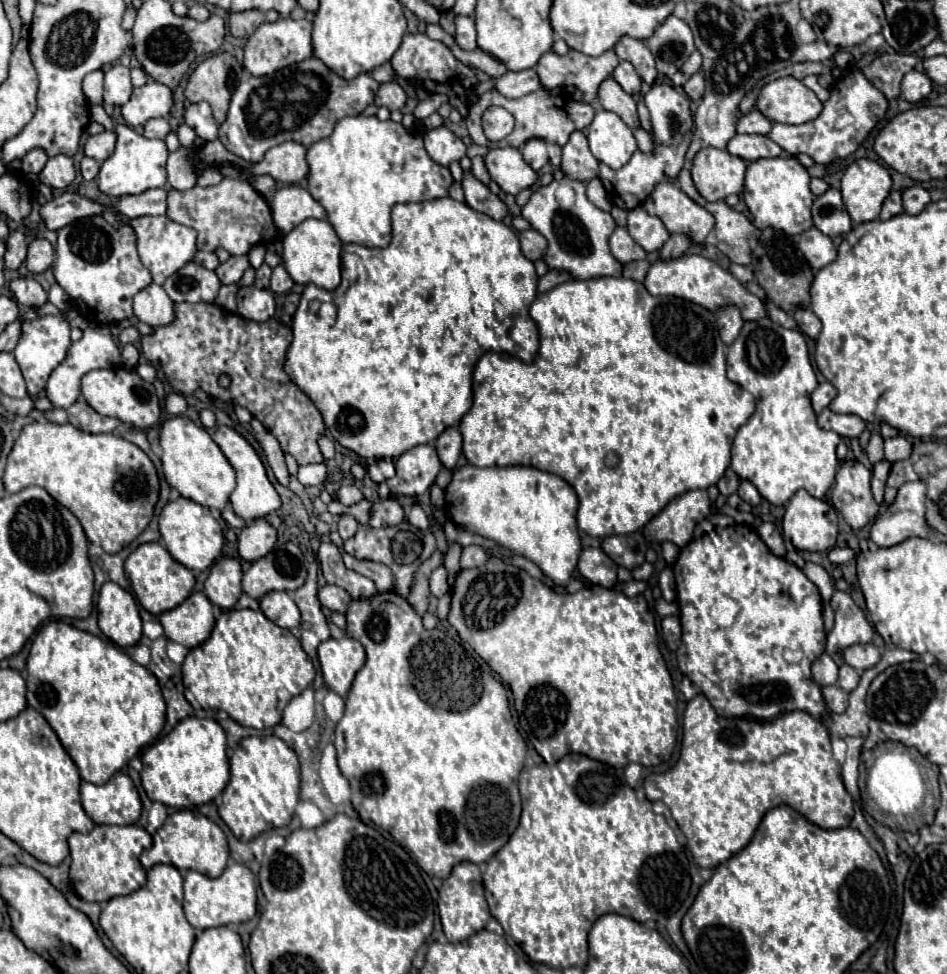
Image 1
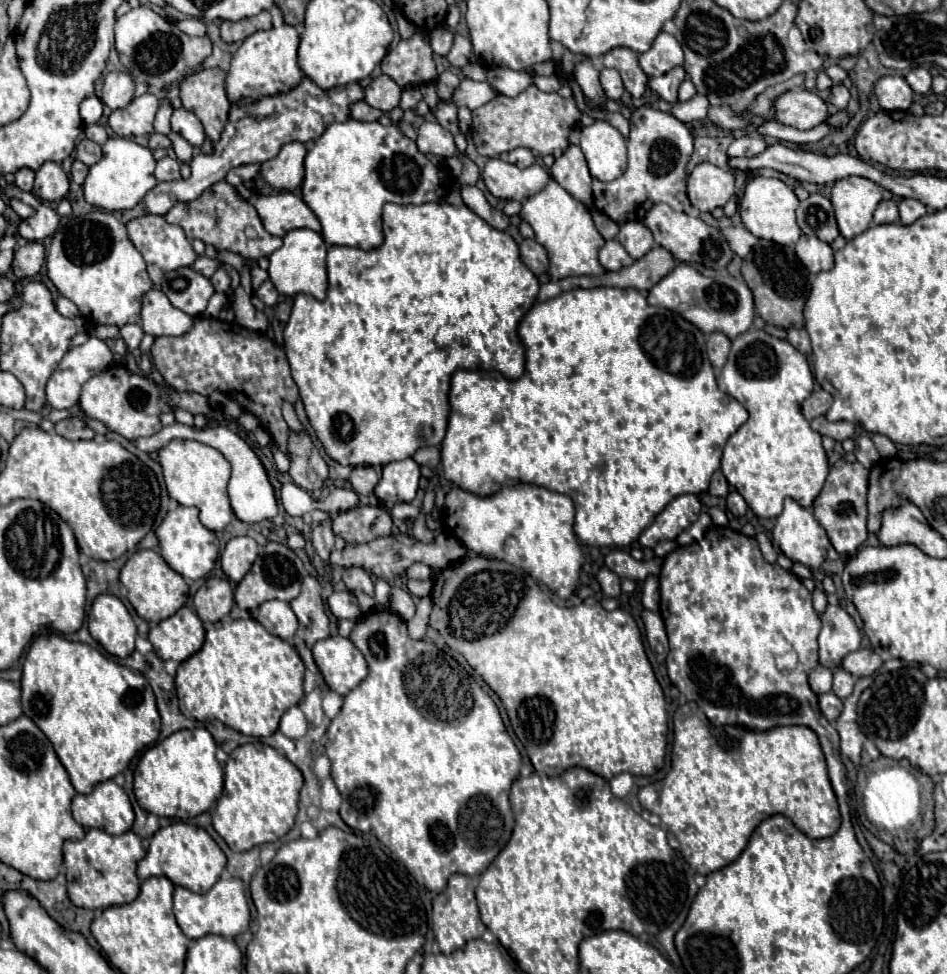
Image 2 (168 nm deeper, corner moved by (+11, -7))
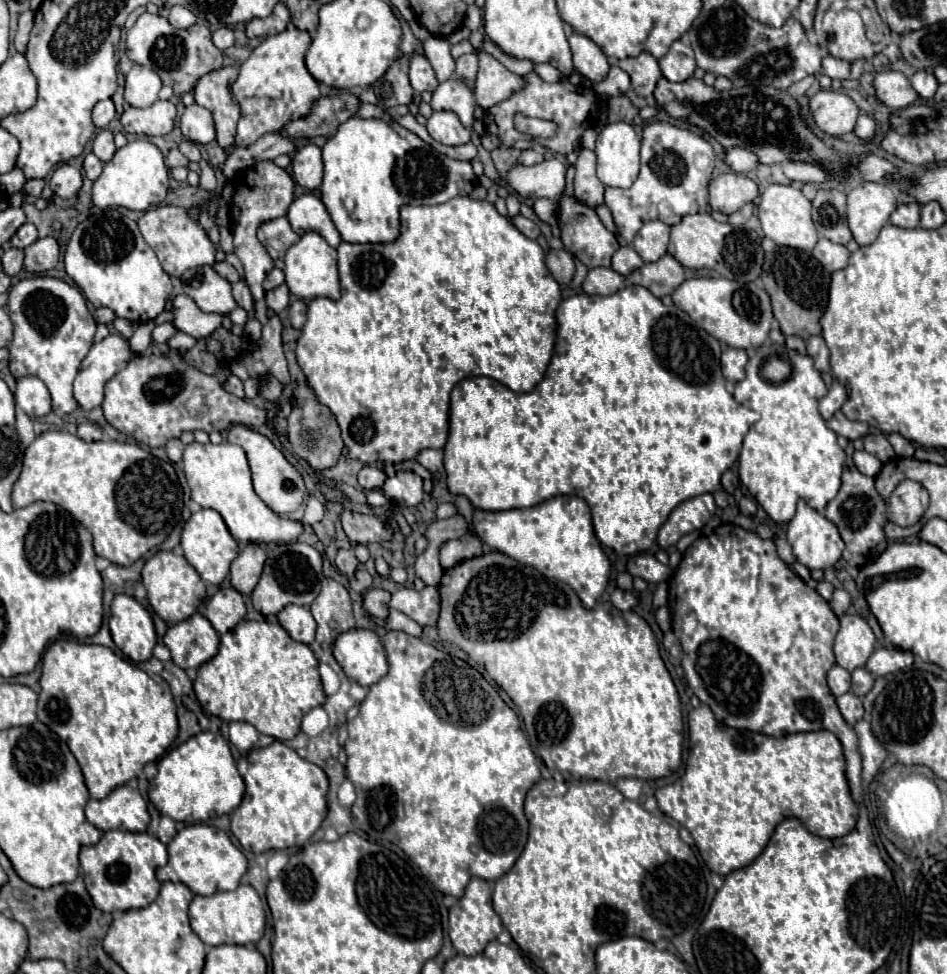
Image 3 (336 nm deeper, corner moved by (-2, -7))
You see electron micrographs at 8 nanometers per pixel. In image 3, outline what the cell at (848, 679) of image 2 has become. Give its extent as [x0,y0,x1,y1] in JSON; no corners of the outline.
[851,669,875,697]

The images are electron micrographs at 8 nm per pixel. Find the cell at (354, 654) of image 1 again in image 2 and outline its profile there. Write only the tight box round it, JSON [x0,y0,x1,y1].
[312,637,368,695]

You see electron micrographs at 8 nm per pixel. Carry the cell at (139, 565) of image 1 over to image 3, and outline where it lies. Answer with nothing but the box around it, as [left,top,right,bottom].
[143,551,205,623]

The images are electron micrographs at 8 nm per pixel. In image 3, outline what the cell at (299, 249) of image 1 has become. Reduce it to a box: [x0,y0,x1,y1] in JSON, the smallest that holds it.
[285,233,339,299]

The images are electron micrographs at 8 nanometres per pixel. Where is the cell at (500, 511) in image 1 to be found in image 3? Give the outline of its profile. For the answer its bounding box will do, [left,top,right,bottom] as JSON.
[473,495,611,609]

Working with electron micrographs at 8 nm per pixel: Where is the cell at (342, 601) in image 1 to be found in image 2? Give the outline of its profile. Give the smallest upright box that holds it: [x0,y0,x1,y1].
[326,591,362,619]

